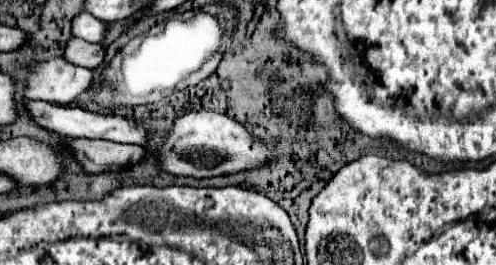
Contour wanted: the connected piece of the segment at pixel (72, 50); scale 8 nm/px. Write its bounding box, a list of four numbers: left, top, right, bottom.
[64,37,106,69]

